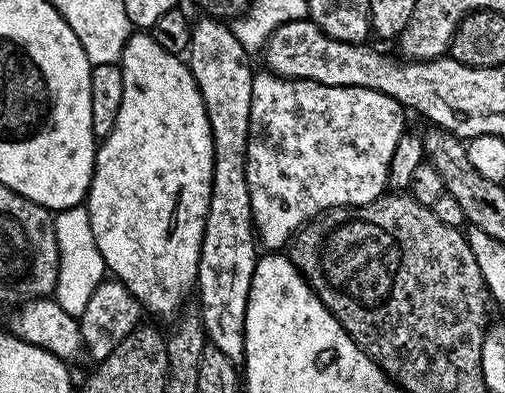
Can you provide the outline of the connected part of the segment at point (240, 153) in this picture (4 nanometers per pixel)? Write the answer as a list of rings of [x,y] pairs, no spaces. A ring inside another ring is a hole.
[[[198,18],[190,29],[190,46],[188,63],[192,78],[196,78],[196,86],[204,98],[204,106],[208,110],[208,120],[212,126],[214,142],[214,173],[212,174],[212,194],[210,209],[204,226],[204,238],[200,246],[200,262],[198,263],[198,282],[196,296],[202,303],[200,315],[206,327],[209,343],[219,348],[228,358],[238,362],[246,355],[244,346],[244,322],[248,310],[248,294],[252,286],[252,274],[260,252],[256,247],[254,215],[248,198],[248,178],[246,177],[246,151],[248,150],[248,122],[252,114],[252,82],[255,69],[250,68],[251,53],[237,41],[231,25],[213,18]]]

